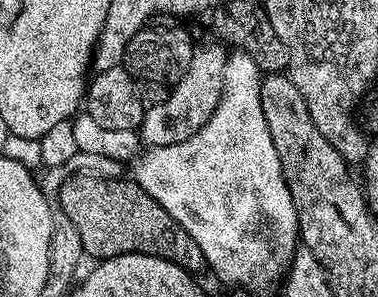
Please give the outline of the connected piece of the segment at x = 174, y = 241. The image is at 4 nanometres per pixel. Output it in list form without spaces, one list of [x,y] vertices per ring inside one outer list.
[[[70,172],[62,179],[58,192],[60,208],[76,226],[84,255],[92,256],[94,260],[105,260],[125,254],[143,254],[168,260],[191,276],[198,276],[201,270],[205,271],[206,257],[204,252],[200,252],[196,240],[192,240],[192,236],[188,236],[188,232],[184,232],[184,228],[180,228],[180,224],[172,220],[172,216],[168,216],[168,212],[164,212],[164,208],[160,208],[160,204],[156,204],[156,200],[152,200],[152,196],[148,196],[148,192],[140,188],[137,182],[125,180],[126,178],[122,176],[101,178],[93,172]]]

